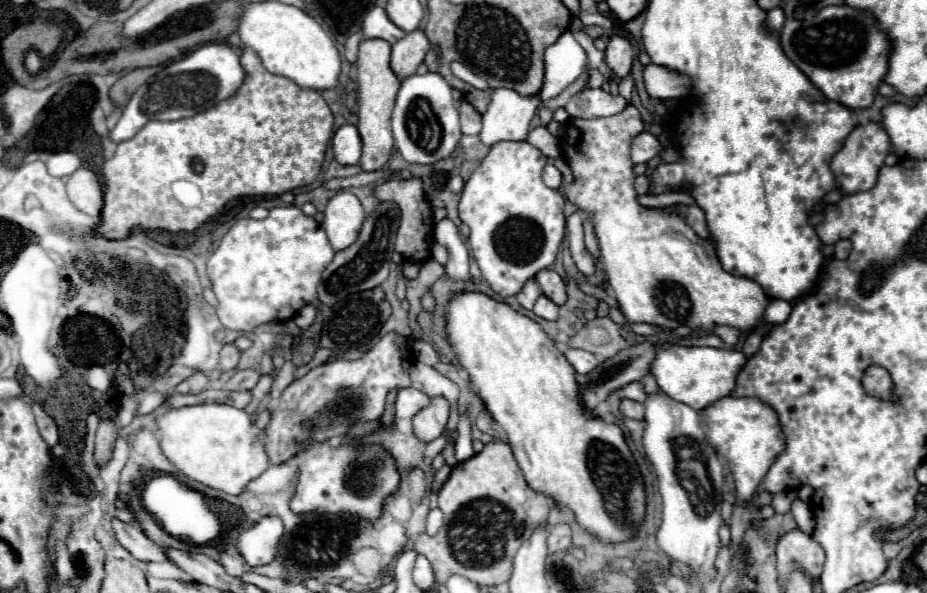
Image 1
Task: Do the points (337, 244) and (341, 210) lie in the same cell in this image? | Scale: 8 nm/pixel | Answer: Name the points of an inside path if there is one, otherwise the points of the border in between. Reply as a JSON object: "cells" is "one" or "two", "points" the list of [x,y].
{"cells":"one","points":[[345,227]]}

